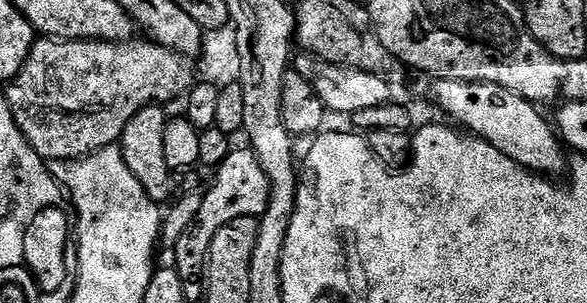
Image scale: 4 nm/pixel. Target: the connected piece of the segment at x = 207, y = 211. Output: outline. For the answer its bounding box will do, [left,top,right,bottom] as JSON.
[173,149,271,280]

